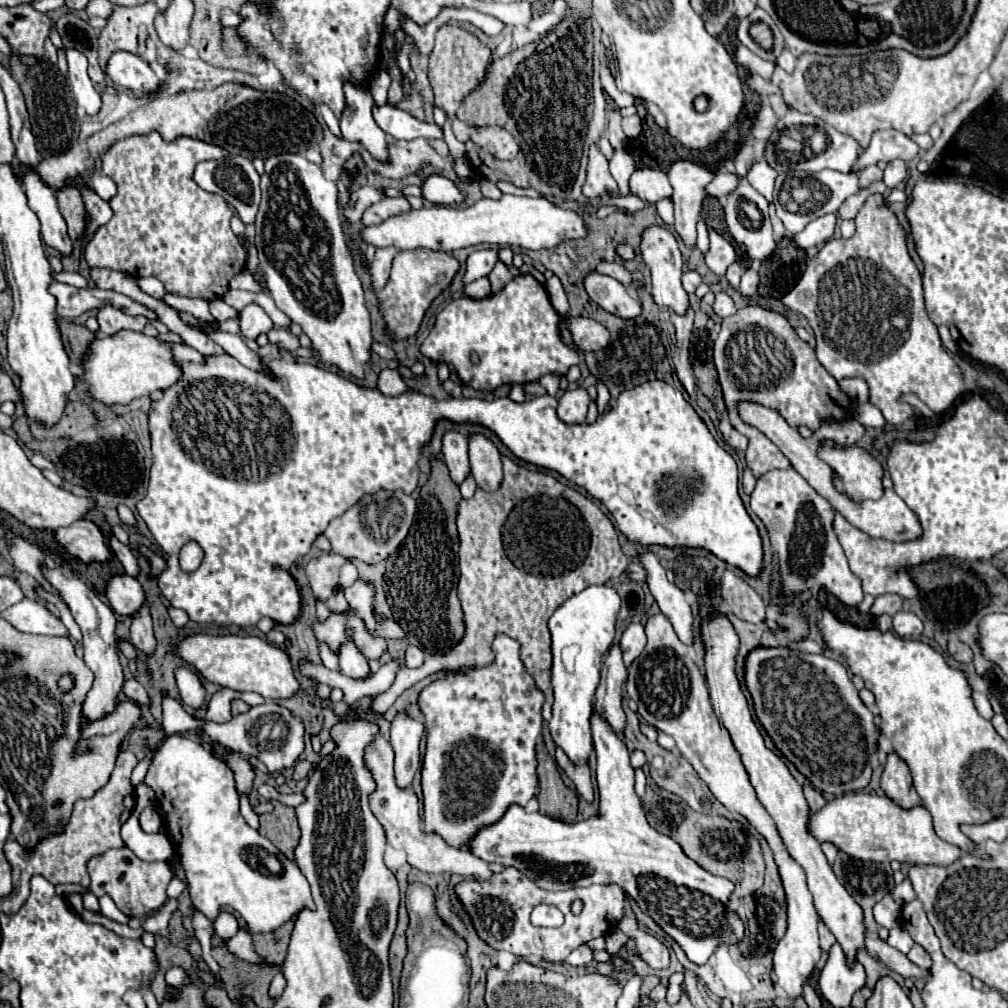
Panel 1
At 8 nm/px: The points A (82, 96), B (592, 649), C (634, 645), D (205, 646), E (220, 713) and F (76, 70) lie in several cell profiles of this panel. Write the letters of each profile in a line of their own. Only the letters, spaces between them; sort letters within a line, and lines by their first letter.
A F
B
C
D
E

